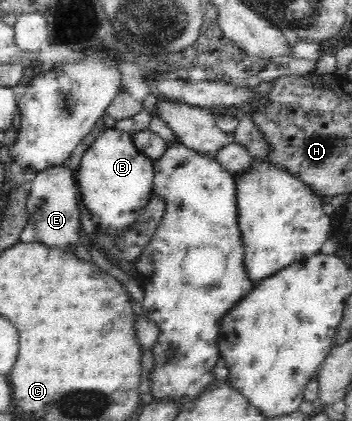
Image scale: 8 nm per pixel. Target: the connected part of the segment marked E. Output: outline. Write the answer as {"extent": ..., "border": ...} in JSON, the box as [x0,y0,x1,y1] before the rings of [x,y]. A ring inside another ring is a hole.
{"extent":[25,164,85,251],"border":[[[61,164],[42,172],[37,172],[35,179],[27,186],[29,193],[28,201],[25,205],[27,223],[35,227],[35,240],[49,247],[49,249],[61,249],[61,251],[71,251],[71,245],[85,243],[81,240],[81,220],[79,220],[79,203],[77,203],[77,187],[73,180],[73,173],[67,164]]]}

